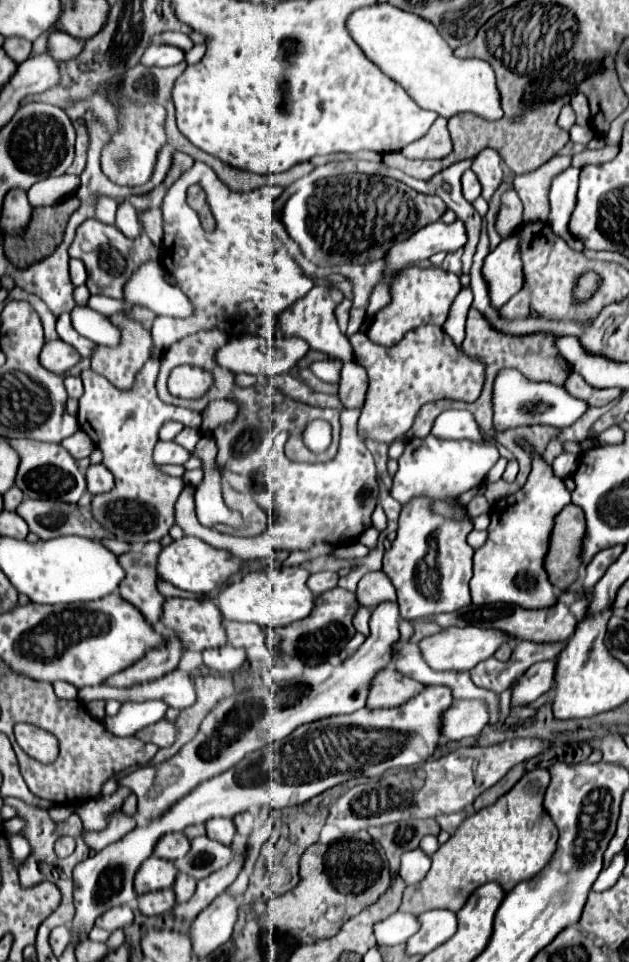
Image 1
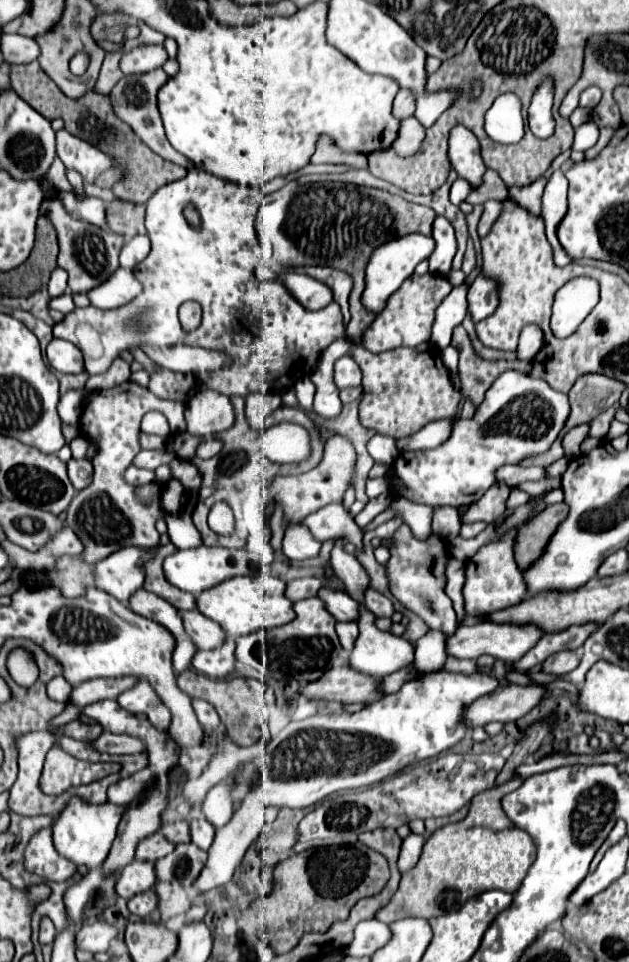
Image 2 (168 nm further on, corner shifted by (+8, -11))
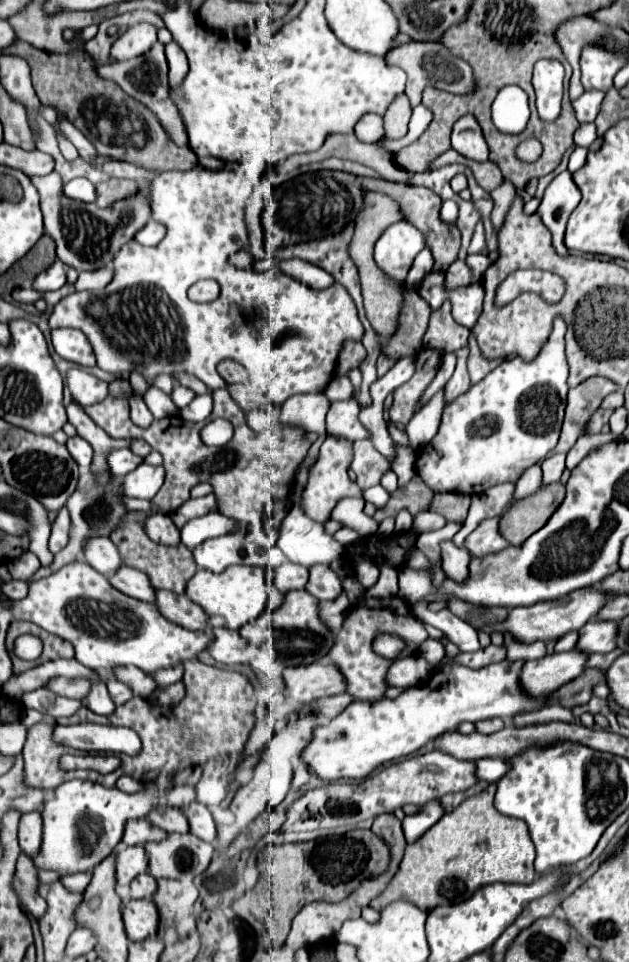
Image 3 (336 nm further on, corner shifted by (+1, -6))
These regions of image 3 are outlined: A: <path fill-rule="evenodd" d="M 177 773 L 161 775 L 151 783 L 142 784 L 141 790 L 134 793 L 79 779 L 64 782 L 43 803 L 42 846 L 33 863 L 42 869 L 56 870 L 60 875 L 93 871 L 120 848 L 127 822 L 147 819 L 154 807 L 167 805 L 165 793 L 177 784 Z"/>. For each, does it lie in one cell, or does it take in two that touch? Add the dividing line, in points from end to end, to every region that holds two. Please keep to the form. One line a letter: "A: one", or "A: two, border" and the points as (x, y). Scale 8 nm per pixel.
A: one

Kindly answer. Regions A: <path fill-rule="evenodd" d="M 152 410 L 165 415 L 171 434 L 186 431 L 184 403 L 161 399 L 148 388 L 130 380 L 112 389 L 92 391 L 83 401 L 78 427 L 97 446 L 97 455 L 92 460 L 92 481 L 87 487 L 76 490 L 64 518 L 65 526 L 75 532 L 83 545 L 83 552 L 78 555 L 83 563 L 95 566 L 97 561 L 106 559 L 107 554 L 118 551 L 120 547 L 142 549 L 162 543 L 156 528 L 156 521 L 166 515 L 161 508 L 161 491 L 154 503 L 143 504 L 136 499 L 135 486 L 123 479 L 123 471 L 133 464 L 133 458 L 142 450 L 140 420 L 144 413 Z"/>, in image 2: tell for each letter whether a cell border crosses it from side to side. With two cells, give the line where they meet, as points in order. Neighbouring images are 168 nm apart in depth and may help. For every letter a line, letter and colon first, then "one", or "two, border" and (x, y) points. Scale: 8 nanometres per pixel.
A: one

